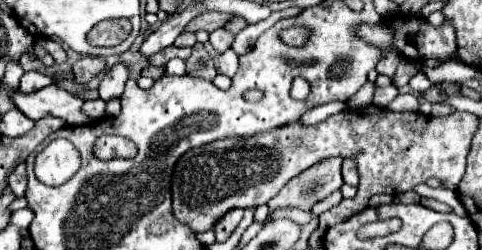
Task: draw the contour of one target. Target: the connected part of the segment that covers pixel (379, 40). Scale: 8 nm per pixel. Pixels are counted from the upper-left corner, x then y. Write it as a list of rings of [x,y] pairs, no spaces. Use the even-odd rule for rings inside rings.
[[[363,24],[363,28],[357,28],[357,34],[365,40],[369,40],[371,44],[381,44],[381,48],[389,46],[393,36],[391,36],[391,30],[387,26],[367,26]]]

